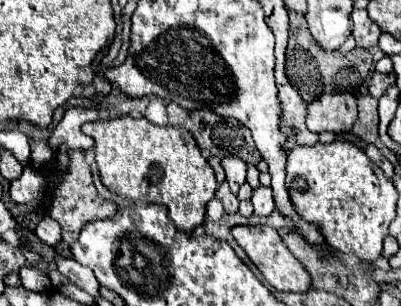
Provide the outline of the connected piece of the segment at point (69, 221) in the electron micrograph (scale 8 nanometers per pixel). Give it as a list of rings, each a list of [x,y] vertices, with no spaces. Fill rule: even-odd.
[[[74,151],[70,155],[72,165],[70,165],[70,173],[64,177],[62,185],[50,189],[50,215],[62,225],[62,239],[64,243],[72,245],[78,239],[78,233],[82,231],[84,225],[88,225],[90,221],[98,221],[98,219],[106,219],[112,213],[118,211],[114,201],[108,201],[104,197],[100,197],[100,193],[94,187],[92,175],[90,175],[90,167],[86,163],[86,155],[82,151]]]

